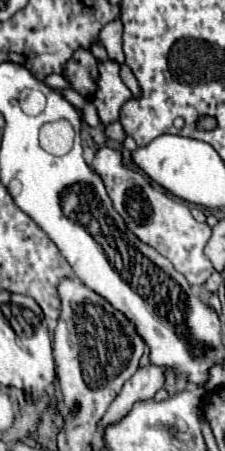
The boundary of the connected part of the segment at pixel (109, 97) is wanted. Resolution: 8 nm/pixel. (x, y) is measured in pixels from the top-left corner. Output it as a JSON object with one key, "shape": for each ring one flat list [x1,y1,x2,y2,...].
{"shape":[[104,61,98,65,100,79,98,79,98,89,92,97,92,103,98,109,100,121,104,125,112,123,118,119,122,105,132,97,130,89,124,85,120,79,120,65,114,61]]}

